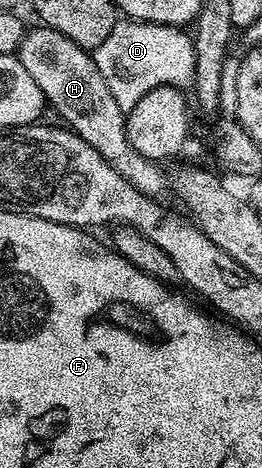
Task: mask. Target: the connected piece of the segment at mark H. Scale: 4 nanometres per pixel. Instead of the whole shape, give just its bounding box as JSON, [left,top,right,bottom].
[16,26,168,197]

